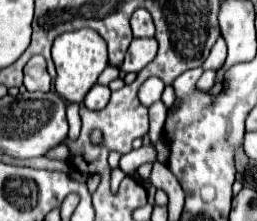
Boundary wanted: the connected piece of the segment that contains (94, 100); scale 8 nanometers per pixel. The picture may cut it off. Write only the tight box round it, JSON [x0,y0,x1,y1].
[83,84,111,110]

